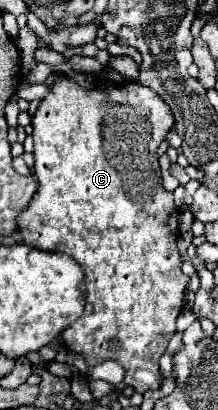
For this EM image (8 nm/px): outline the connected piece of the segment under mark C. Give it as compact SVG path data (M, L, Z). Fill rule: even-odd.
M60 76L32 116L34 175L38 178L38 190L18 216L18 230L26 246L64 252L78 260L86 272L88 310L74 326L62 332L64 344L82 354L90 366L116 360L126 368L124 382L140 394L160 388L162 376L158 358L166 352L176 332L176 318L184 306L188 284L188 276L180 270L182 260L176 248L178 208L172 192L162 186L156 152L172 126L174 116L166 102L154 90L138 82L128 82L118 90L88 90L78 86L72 78Z

